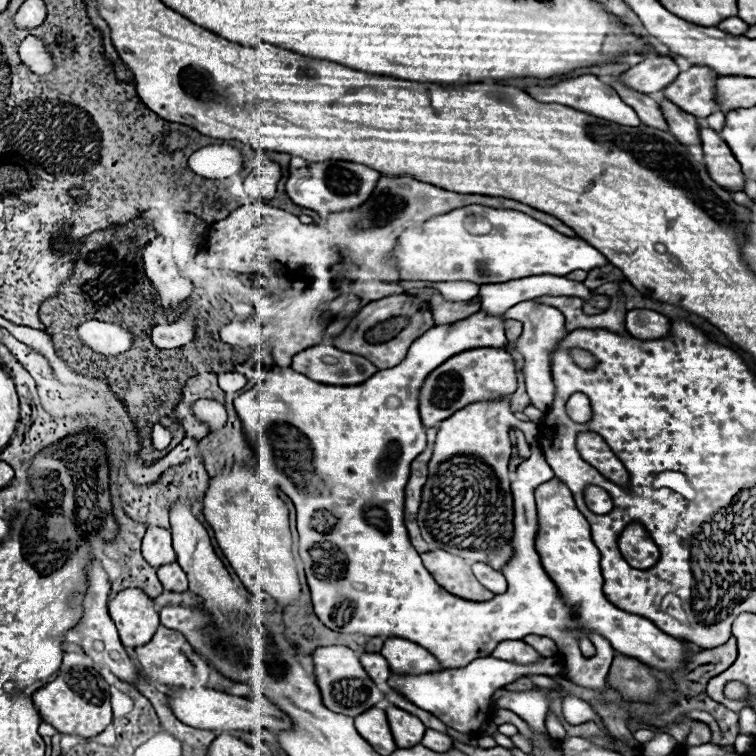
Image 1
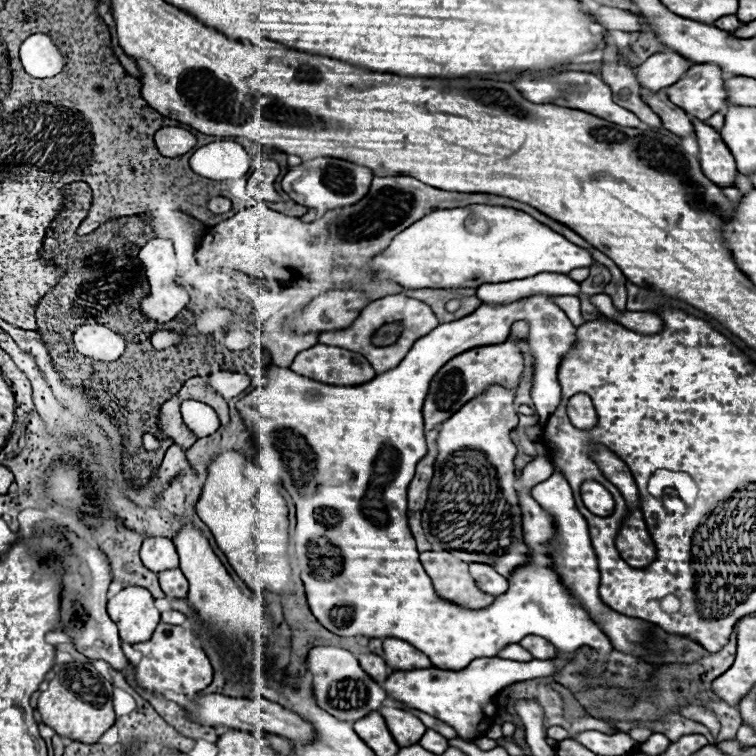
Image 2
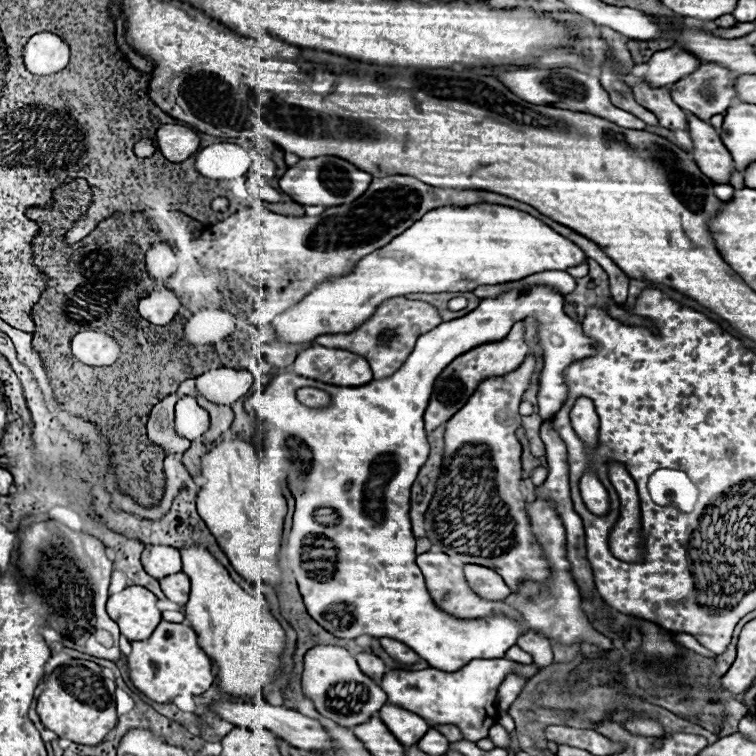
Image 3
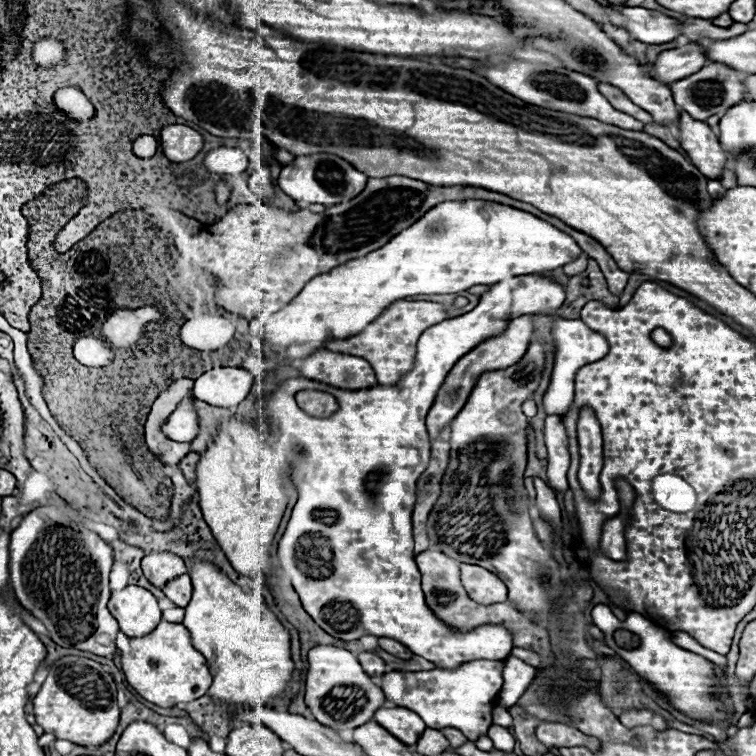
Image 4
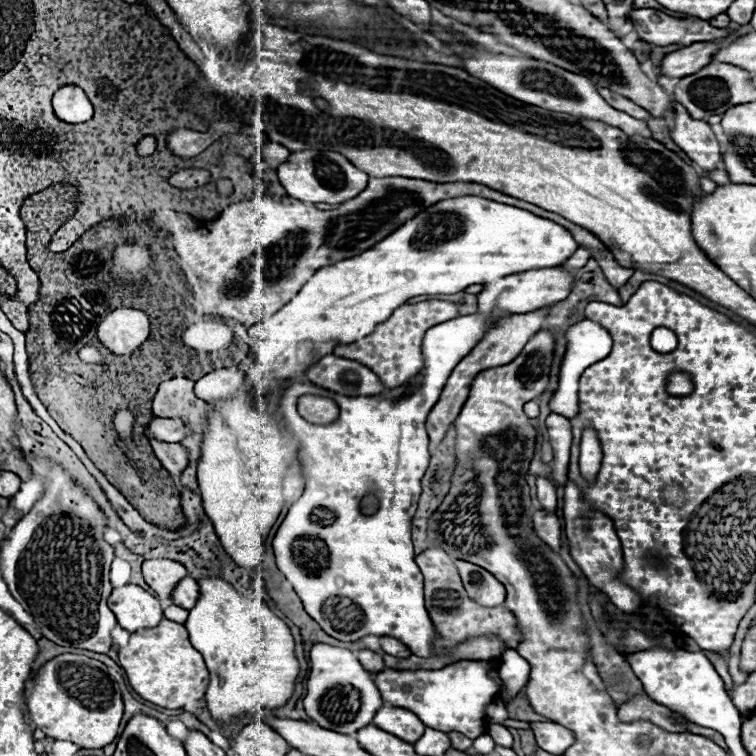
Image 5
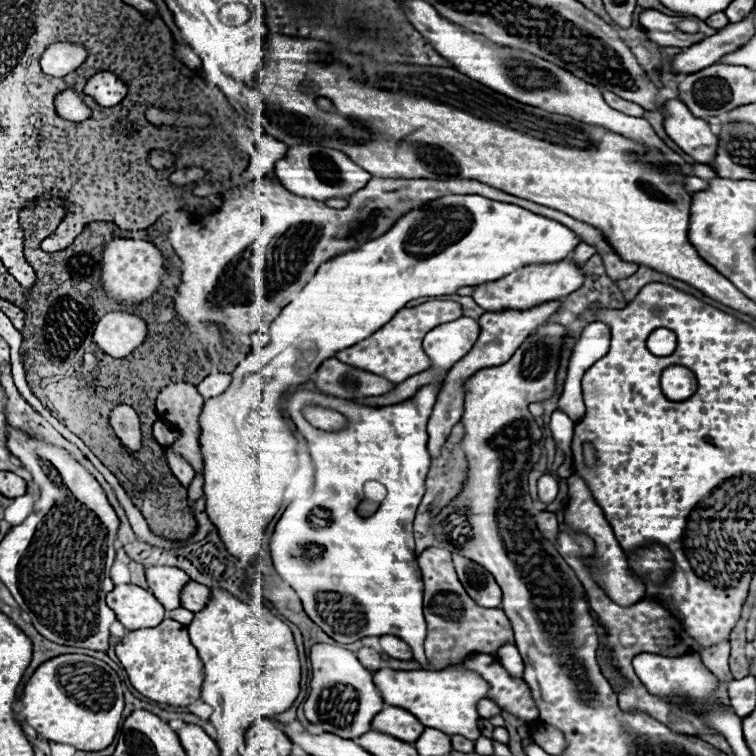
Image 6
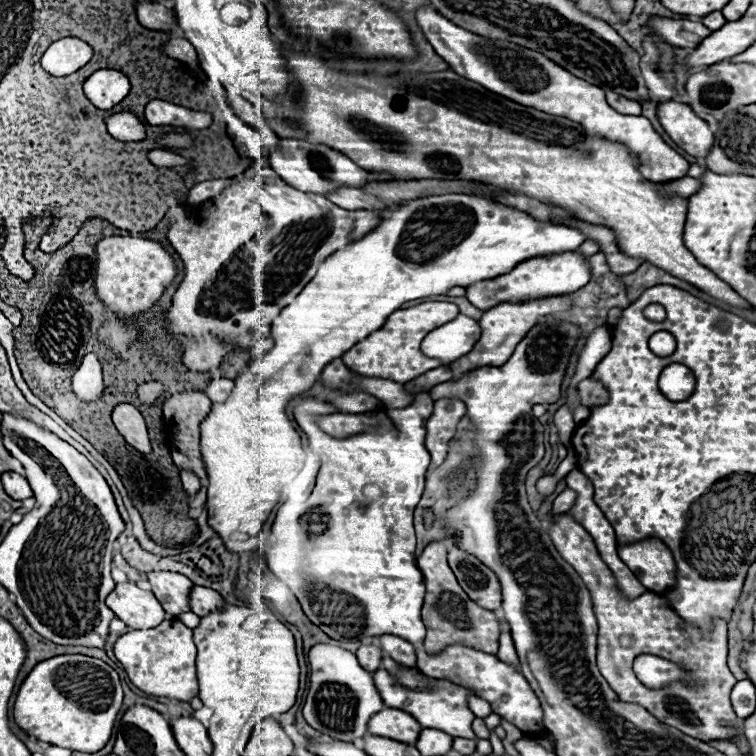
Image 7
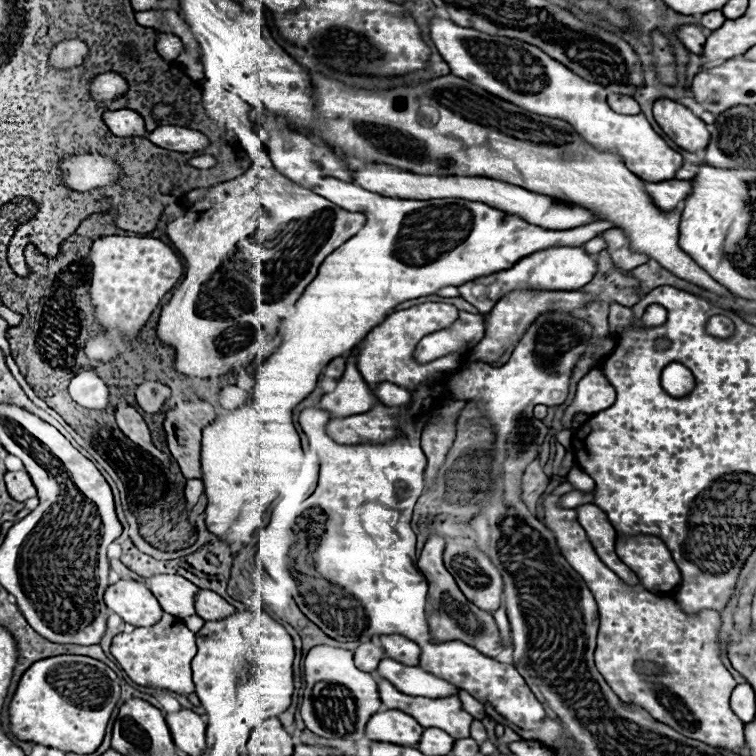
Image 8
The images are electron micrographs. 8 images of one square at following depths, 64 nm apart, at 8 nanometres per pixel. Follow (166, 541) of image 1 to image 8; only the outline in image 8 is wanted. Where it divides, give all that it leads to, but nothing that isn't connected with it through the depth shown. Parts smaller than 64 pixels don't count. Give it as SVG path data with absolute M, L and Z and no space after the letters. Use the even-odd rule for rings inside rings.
M158 574L152 576L152 582L148 580L148 588L166 614L176 618L188 618L196 614L194 598L200 590L186 578L180 578L178 574Z

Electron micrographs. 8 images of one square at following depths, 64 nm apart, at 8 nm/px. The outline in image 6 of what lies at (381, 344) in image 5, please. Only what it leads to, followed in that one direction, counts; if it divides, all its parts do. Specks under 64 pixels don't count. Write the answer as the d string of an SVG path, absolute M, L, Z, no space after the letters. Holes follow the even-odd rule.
M432 300L432 302L424 302L420 306L414 306L414 308L402 308L378 332L374 332L370 338L362 340L362 342L350 346L348 350L340 350L336 354L336 358L340 358L342 362L346 362L358 370L366 370L366 372L378 374L390 382L394 380L400 384L402 380L408 380L410 376L428 370L432 364L430 358L422 350L422 338L434 326L444 324L448 320L456 320L460 316L462 316L462 306L458 302L444 302L444 300Z

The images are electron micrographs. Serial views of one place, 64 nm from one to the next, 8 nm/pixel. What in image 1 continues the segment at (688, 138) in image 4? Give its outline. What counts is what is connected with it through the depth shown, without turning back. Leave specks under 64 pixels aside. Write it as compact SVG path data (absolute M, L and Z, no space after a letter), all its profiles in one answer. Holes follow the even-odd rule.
M700 126L700 138L702 138L704 164L710 178L724 190L742 190L744 176L740 172L740 164L728 150L726 142L708 126Z

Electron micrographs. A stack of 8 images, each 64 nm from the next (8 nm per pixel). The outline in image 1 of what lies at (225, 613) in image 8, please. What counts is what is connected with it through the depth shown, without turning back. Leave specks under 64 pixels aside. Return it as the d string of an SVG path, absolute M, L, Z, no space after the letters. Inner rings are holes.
M178 564L162 566L158 570L158 578L160 578L164 590L168 590L168 592L186 592L188 590L188 578Z

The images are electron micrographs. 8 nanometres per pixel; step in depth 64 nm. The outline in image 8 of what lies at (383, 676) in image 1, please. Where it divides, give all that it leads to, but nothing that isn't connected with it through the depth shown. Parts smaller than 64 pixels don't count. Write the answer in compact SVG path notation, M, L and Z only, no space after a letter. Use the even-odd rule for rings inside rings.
M372 642L360 644L358 650L354 652L354 664L364 672L374 672L380 660L384 660L384 650L380 646L374 646Z

